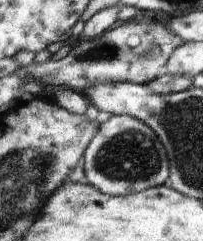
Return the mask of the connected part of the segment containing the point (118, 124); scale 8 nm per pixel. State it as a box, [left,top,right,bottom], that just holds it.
[81,114,170,197]

